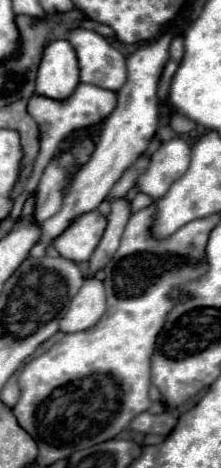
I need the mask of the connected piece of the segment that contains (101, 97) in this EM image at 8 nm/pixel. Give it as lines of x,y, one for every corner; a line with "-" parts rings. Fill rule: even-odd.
79,83
77,89
63,101
57,101
57,99
35,93
27,103
27,111
35,119
35,123
39,125
41,151
39,151
35,163
33,163
31,177
27,179
27,183
23,187
33,187
33,191
35,191
35,185
39,183
39,177
43,175
43,169
47,167
47,163
51,161
55,151
59,149
61,141
75,129
83,129
83,127
101,123
111,113
111,109
115,109
115,93
107,91
107,89
101,89
101,87
95,87
95,85
87,85
87,83

